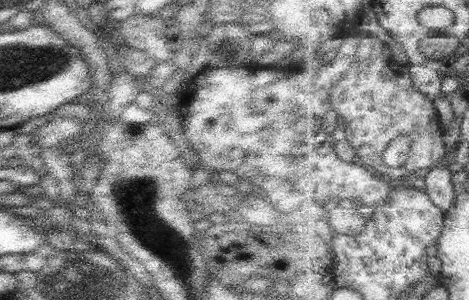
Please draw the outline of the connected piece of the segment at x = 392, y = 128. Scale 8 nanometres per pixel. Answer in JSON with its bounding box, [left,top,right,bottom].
[332,30,449,182]

